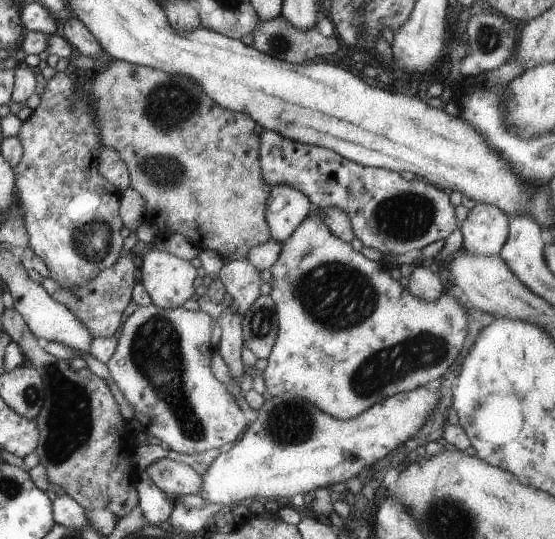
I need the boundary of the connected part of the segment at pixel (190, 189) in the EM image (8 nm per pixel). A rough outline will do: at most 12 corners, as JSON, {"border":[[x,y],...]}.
{"border":[[92,79],[158,239],[225,262],[271,240],[263,128],[196,81]]}

